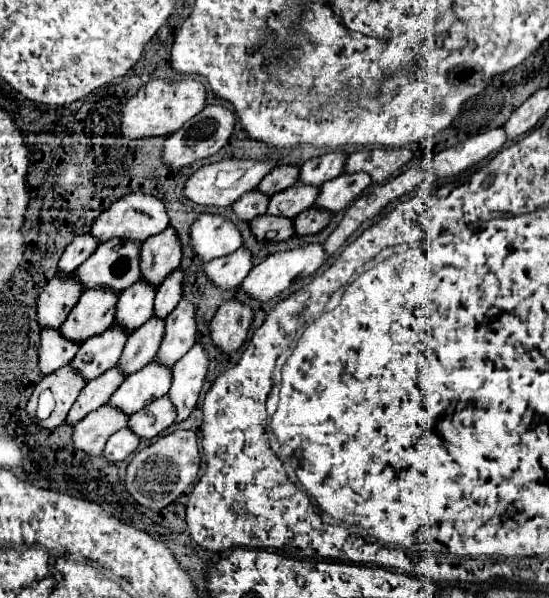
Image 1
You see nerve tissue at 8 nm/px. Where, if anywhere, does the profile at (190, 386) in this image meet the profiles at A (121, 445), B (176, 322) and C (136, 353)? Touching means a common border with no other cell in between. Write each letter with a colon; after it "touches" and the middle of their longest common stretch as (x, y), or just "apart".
A: apart
B: touches (184, 354)
C: apart

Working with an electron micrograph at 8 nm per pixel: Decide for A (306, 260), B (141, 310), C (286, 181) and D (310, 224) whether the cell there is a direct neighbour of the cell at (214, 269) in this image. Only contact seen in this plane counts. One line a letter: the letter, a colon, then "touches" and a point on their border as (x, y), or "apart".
A: touches (246, 276)
B: apart
C: apart
D: apart

